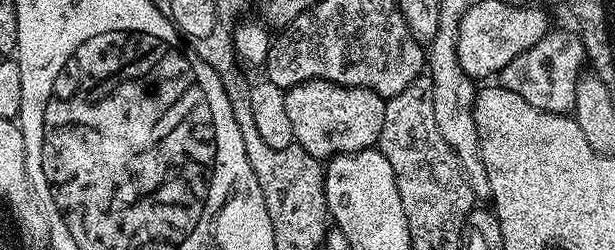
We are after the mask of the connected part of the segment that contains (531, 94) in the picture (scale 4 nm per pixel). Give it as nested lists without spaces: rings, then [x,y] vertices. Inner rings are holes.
[[[550,31],[535,47],[520,53],[499,74],[499,84],[507,87],[507,91],[515,91],[531,107],[539,107],[539,111],[568,114],[575,103],[577,82],[582,76],[581,64],[586,64],[585,47],[580,36],[569,33]]]

